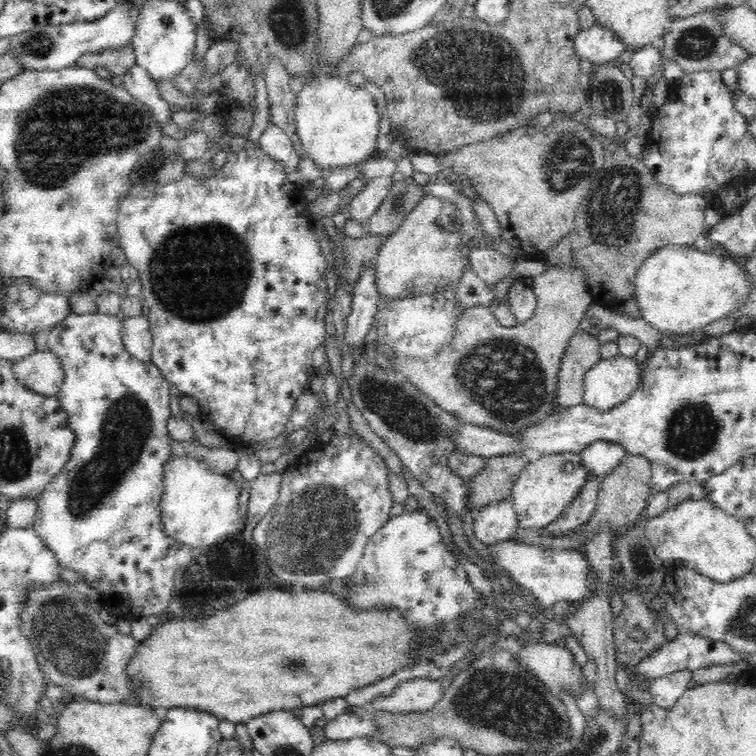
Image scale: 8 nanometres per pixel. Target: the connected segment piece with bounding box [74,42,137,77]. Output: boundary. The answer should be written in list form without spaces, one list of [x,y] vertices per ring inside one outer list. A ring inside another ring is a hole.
[[[126,42],[126,44],[114,46],[114,48],[102,48],[96,52],[86,52],[74,64],[92,69],[102,66],[114,75],[123,77],[128,71],[135,68],[137,58],[134,47],[130,42]]]

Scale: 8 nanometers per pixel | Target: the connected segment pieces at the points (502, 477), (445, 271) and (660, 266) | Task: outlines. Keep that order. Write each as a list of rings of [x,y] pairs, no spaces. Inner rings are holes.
[[[523,454],[491,457],[478,476],[473,476],[473,489],[469,501],[485,506],[494,501],[511,499],[521,472],[529,463]]]
[[[426,196],[381,245],[375,260],[380,292],[400,300],[456,290],[464,280],[466,268],[472,268],[469,259],[472,248],[468,242],[463,243],[466,232],[462,227],[461,215],[449,202]],[[446,222],[453,223],[453,226],[444,229]]]
[[[672,244],[660,246],[642,262],[635,277],[636,302],[644,319],[650,326],[663,334],[692,334],[696,329],[705,327],[710,322],[730,314],[738,306],[742,306],[748,294],[744,263],[737,262],[720,251],[705,253],[696,250],[693,245]]]

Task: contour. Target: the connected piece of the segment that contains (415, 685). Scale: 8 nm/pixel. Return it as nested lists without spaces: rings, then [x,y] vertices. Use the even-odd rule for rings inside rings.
[[[440,681],[406,682],[394,696],[381,698],[372,704],[372,709],[422,713],[434,708],[443,699],[446,691]]]

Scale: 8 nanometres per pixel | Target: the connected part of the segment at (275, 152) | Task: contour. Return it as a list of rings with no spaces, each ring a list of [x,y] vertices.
[[[271,109],[266,130],[264,130],[258,143],[262,146],[266,154],[270,154],[272,159],[282,162],[282,165],[284,165],[288,171],[298,170],[301,166],[299,165],[301,157],[295,151],[293,141],[286,131],[284,131],[284,128],[279,125],[279,122],[273,119]]]

